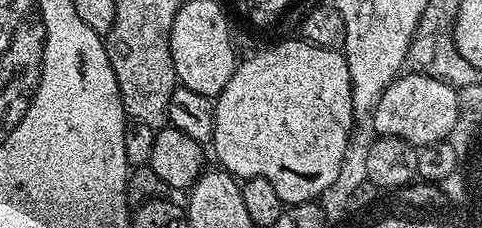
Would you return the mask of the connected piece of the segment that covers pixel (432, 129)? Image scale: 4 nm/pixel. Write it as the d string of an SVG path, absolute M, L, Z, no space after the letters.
M432 73L401 74L381 94L370 114L377 136L398 138L419 149L432 143L444 143L457 129L460 120L460 92Z

